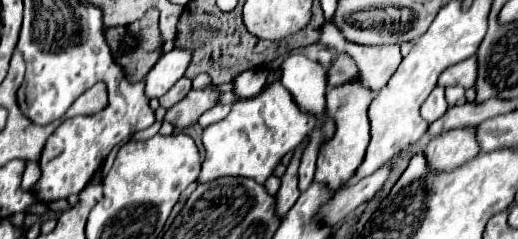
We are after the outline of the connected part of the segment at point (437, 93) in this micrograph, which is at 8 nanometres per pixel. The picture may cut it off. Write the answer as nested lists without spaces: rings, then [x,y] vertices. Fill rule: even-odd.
[[[437,86],[437,88],[429,94],[429,98],[423,102],[423,106],[421,106],[421,116],[431,124],[431,122],[435,122],[437,118],[441,118],[441,116],[447,112],[447,108],[449,108],[449,104],[447,104],[447,100],[445,100],[445,90]]]

